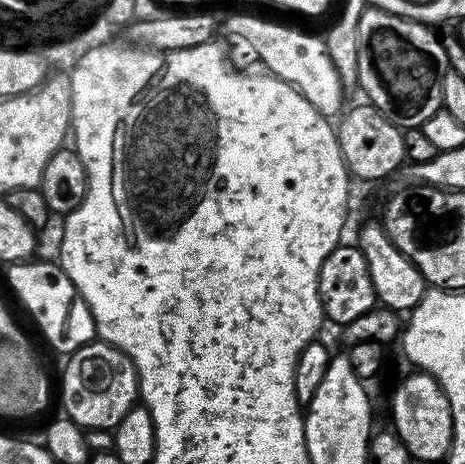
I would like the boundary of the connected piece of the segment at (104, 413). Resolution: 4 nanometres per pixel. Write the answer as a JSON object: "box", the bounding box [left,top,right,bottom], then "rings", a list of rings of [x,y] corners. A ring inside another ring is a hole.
{"box":[63,342,138,430],"rings":[[[93,342],[84,344],[67,357],[68,365],[64,368],[64,408],[63,411],[75,423],[85,430],[115,429],[122,418],[137,403],[138,381],[136,367],[132,359],[112,344]]]}

